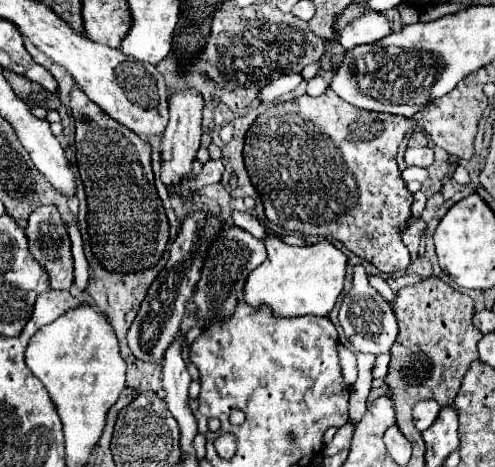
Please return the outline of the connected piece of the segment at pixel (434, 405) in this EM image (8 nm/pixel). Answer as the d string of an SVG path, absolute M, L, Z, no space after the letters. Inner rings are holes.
M426 400L426 402L418 402L414 406L414 424L420 432L424 432L438 416L440 412L440 404L434 400Z

